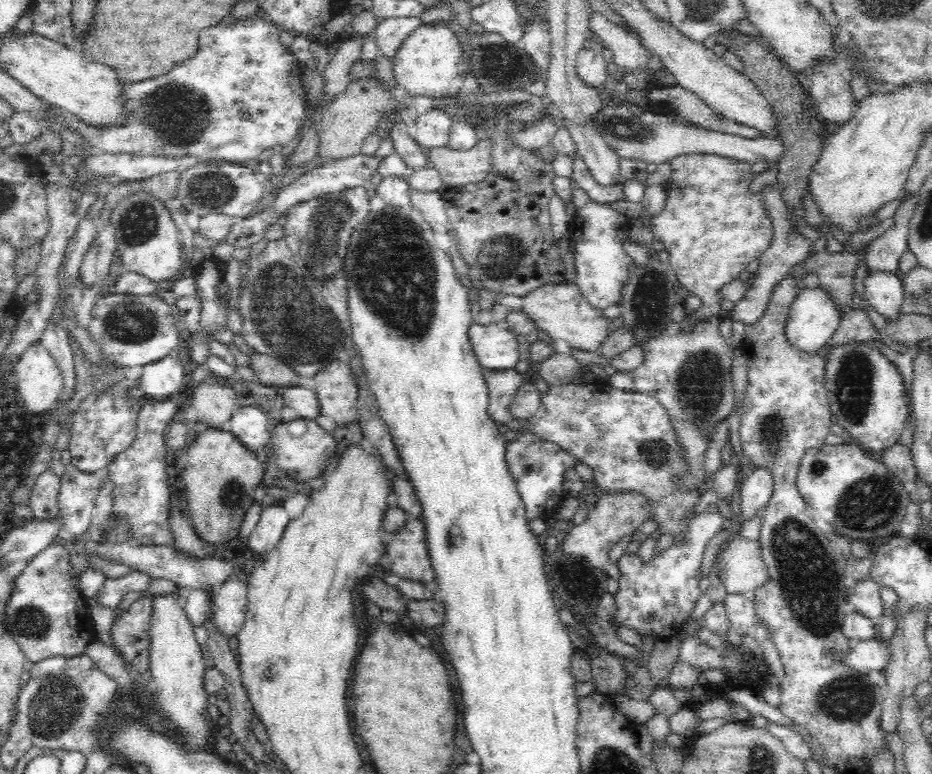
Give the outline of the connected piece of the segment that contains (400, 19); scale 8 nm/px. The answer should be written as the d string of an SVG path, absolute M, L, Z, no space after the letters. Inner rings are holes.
M390 16L382 18L374 30L374 39L380 55L394 59L399 45L423 24L419 16Z

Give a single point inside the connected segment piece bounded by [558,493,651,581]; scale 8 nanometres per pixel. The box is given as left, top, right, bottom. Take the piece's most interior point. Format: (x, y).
(617, 515)

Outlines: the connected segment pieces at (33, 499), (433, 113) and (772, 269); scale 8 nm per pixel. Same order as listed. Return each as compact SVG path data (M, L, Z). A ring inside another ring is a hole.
M50 469L37 476L34 485L29 488L29 508L37 520L61 520L59 508L59 488L61 479Z
M435 106L426 114L418 115L415 124L416 134L413 138L427 150L438 146L446 146L448 130L453 121L440 107Z
M778 183L768 185L763 190L763 205L771 216L773 222L773 239L768 250L759 258L759 267L754 278L748 282L748 290L742 300L734 303L733 307L727 311L726 317L731 321L740 321L744 324L752 324L760 320L763 312L768 306L775 286L788 275L792 270L792 266L800 260L805 260L811 251L811 242L806 237L800 237L792 231L792 225L788 221L788 212L786 205L782 201L780 191L778 191Z

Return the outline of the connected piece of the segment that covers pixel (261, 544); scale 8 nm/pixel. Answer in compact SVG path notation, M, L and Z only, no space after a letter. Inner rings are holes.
M281 502L263 508L260 521L250 536L250 548L261 556L270 554L272 550L278 548L290 522Z

